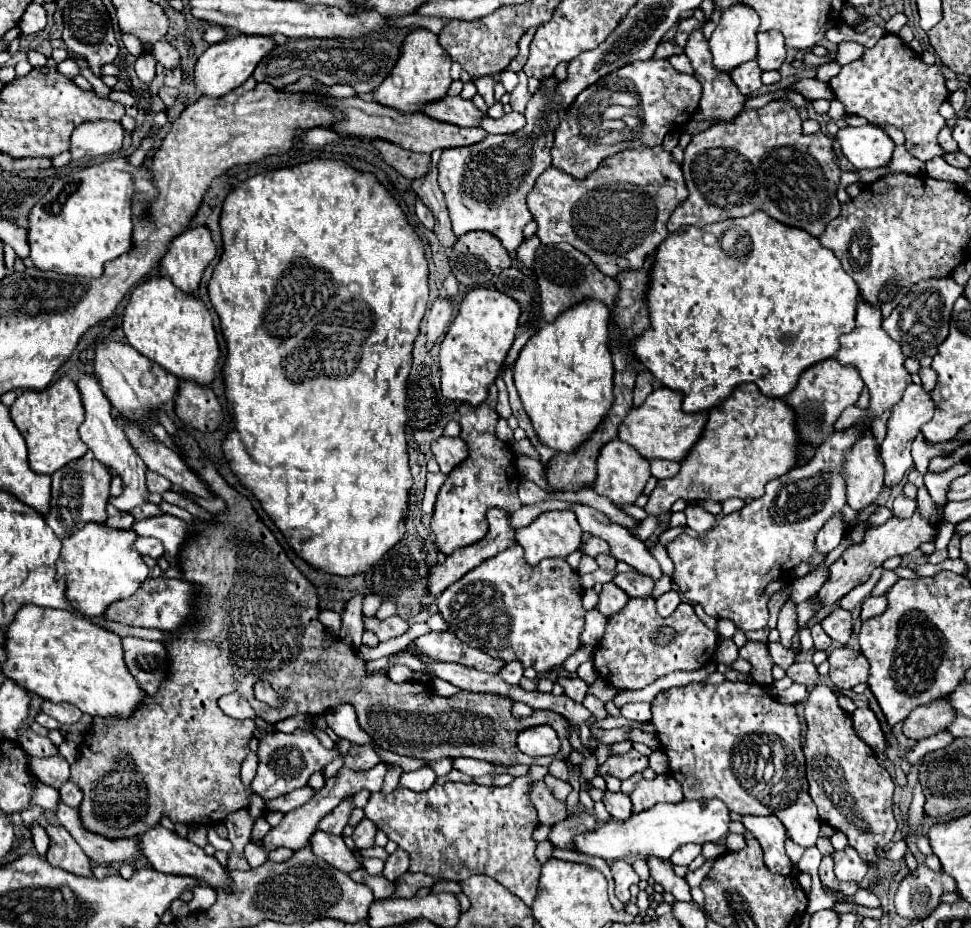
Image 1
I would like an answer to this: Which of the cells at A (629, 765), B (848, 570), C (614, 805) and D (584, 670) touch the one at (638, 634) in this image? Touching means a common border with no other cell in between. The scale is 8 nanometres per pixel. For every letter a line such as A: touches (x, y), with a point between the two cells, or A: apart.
A: apart
B: apart
C: apart
D: touches (594, 667)

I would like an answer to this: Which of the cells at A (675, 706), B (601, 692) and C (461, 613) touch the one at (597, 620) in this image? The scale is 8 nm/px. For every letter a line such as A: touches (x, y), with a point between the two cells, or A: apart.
A: apart
B: apart
C: touches (582, 628)

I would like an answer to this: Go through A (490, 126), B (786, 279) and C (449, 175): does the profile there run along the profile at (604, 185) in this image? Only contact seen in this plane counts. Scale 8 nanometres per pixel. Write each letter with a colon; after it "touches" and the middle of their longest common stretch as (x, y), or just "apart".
A: apart
B: touches (661, 242)
C: touches (530, 191)

